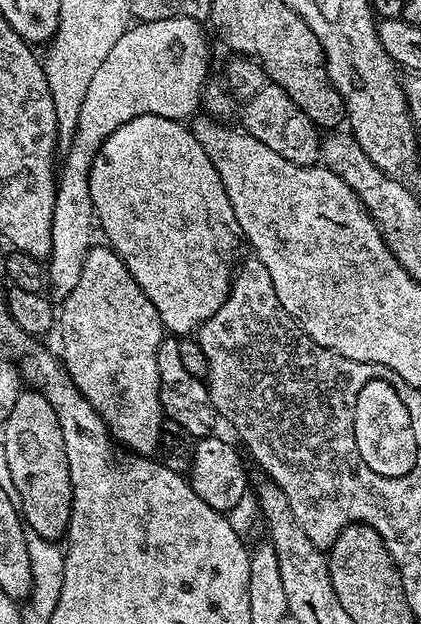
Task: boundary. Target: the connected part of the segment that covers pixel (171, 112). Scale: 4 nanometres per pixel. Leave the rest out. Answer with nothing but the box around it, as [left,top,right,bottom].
[47,17,209,296]

